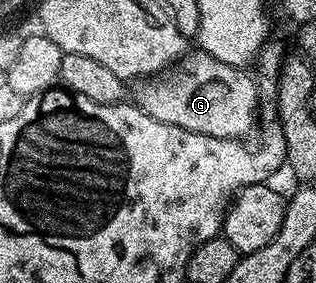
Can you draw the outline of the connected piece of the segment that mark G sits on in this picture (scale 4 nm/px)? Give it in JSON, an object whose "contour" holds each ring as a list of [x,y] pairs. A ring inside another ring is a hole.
{"contour":[[[201,49],[183,55],[180,64],[171,66],[165,73],[135,82],[132,99],[148,117],[156,117],[156,121],[164,121],[164,125],[180,125],[180,129],[204,133],[204,137],[242,141],[260,119],[255,76],[241,67],[224,65],[224,61],[216,61],[216,57]]]}

